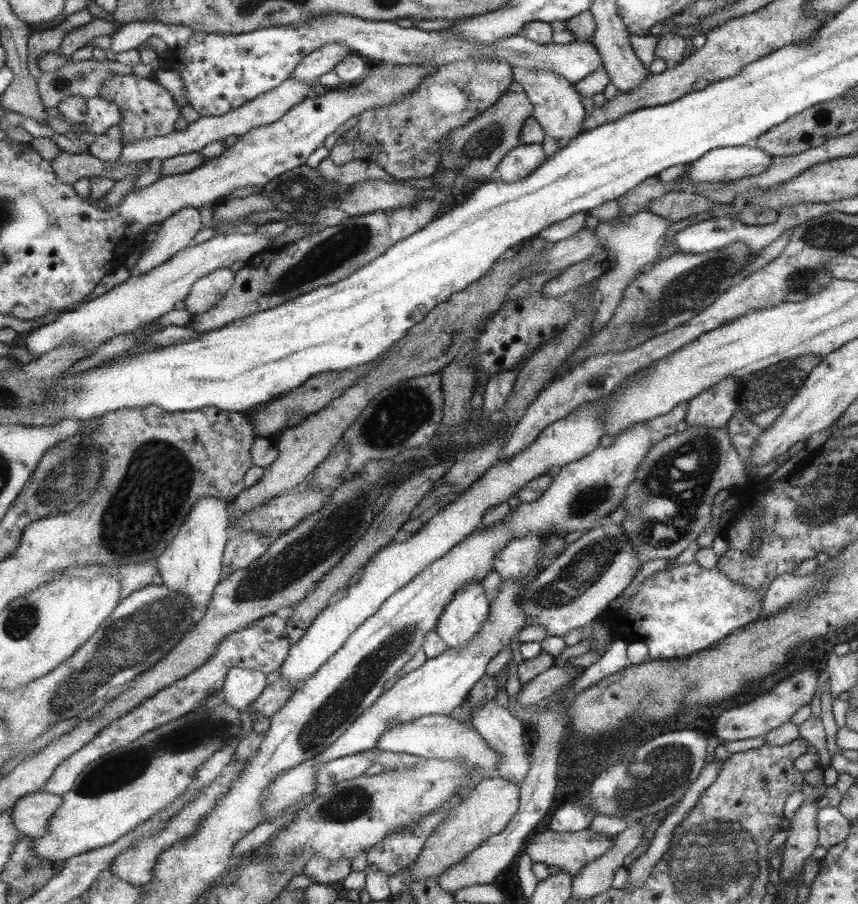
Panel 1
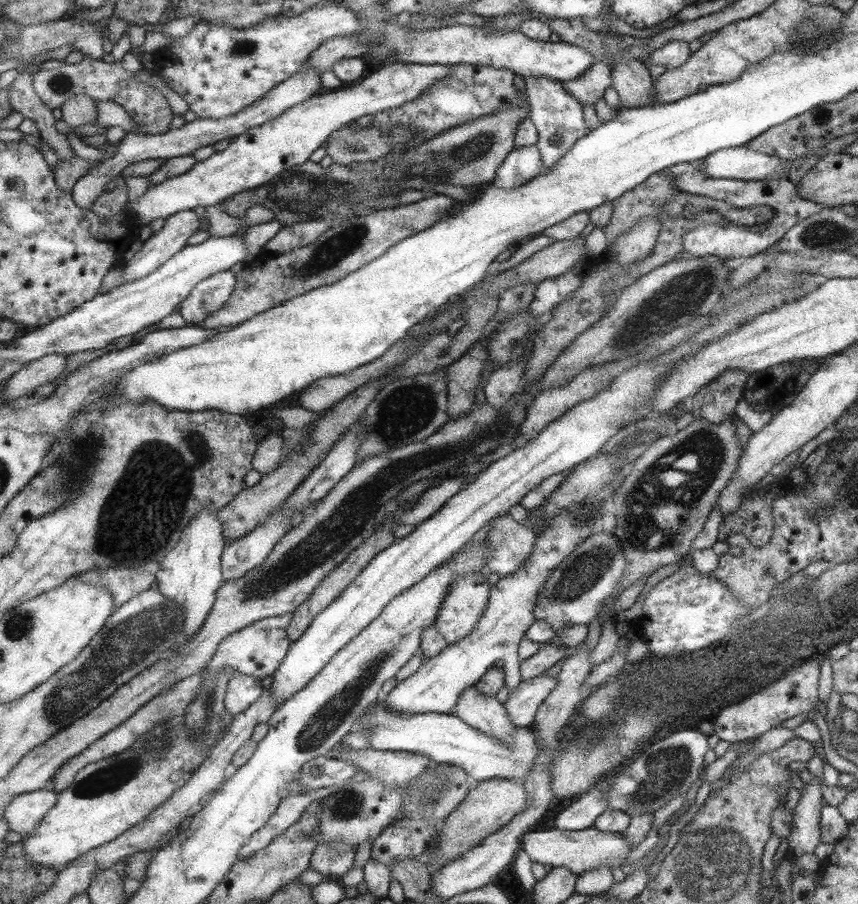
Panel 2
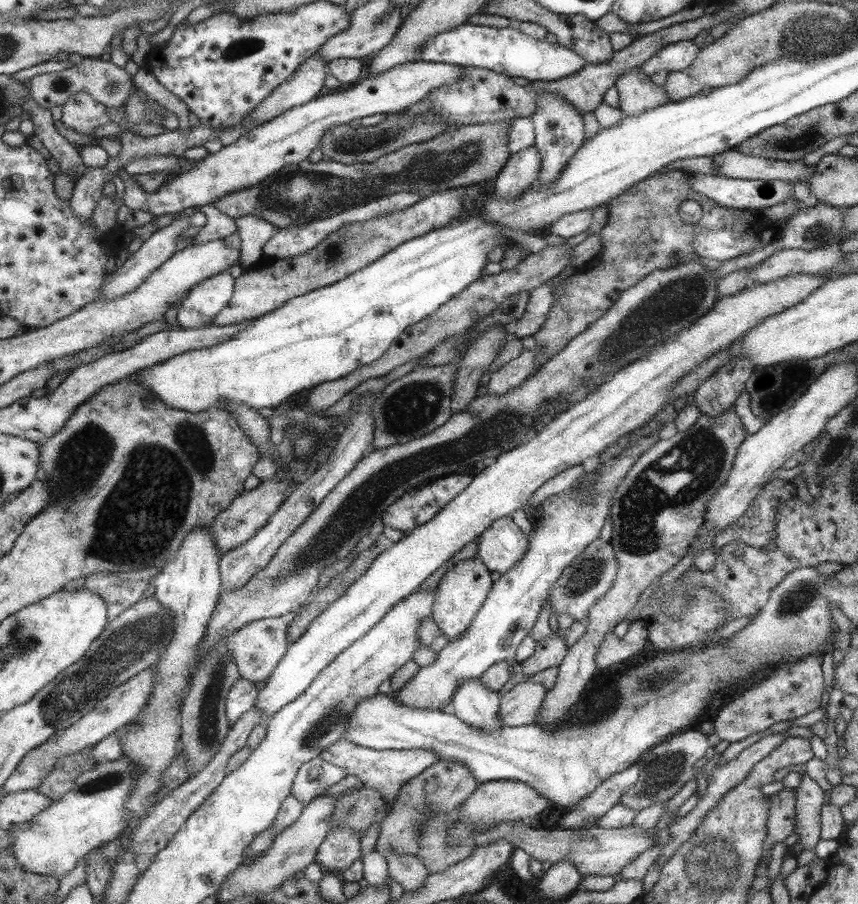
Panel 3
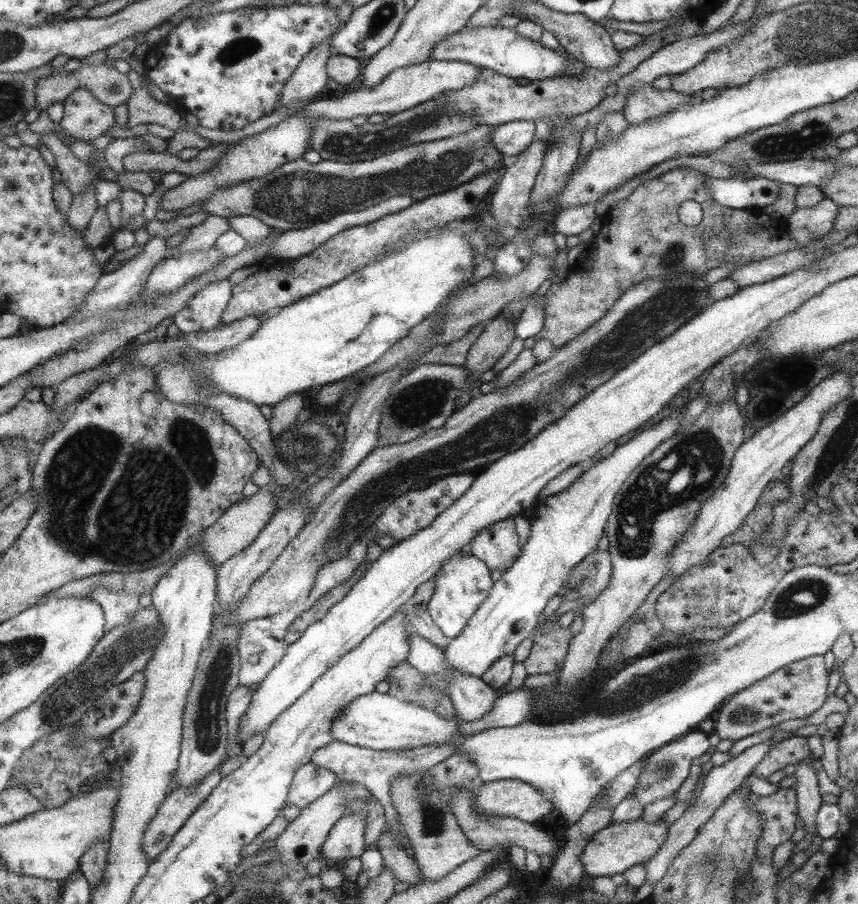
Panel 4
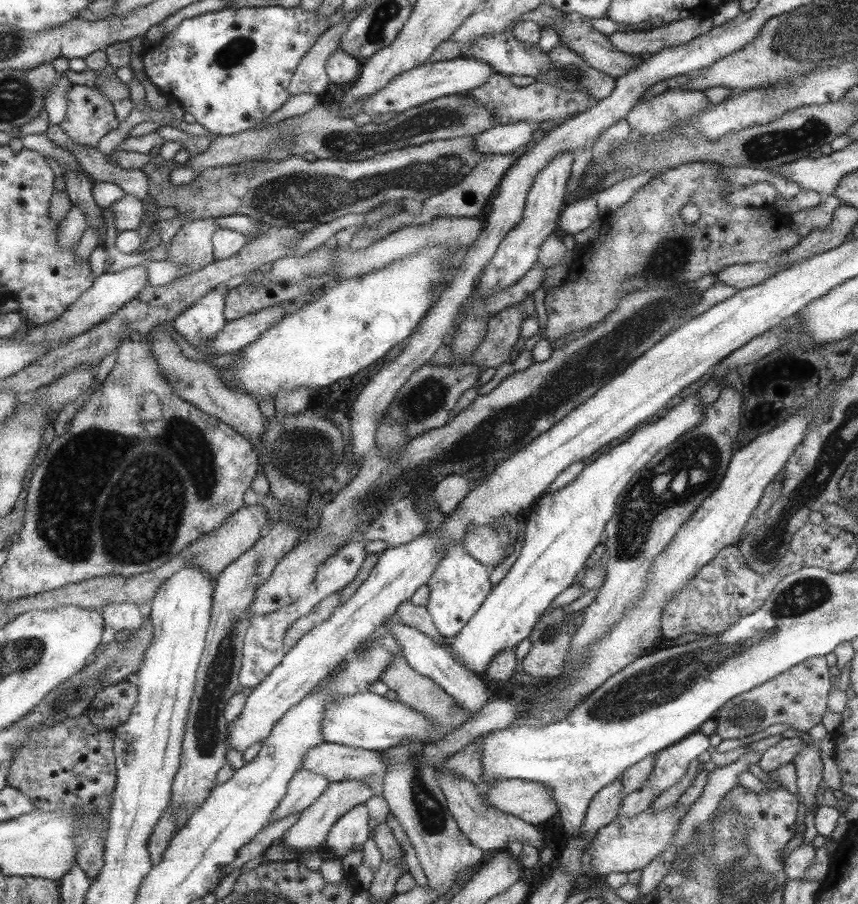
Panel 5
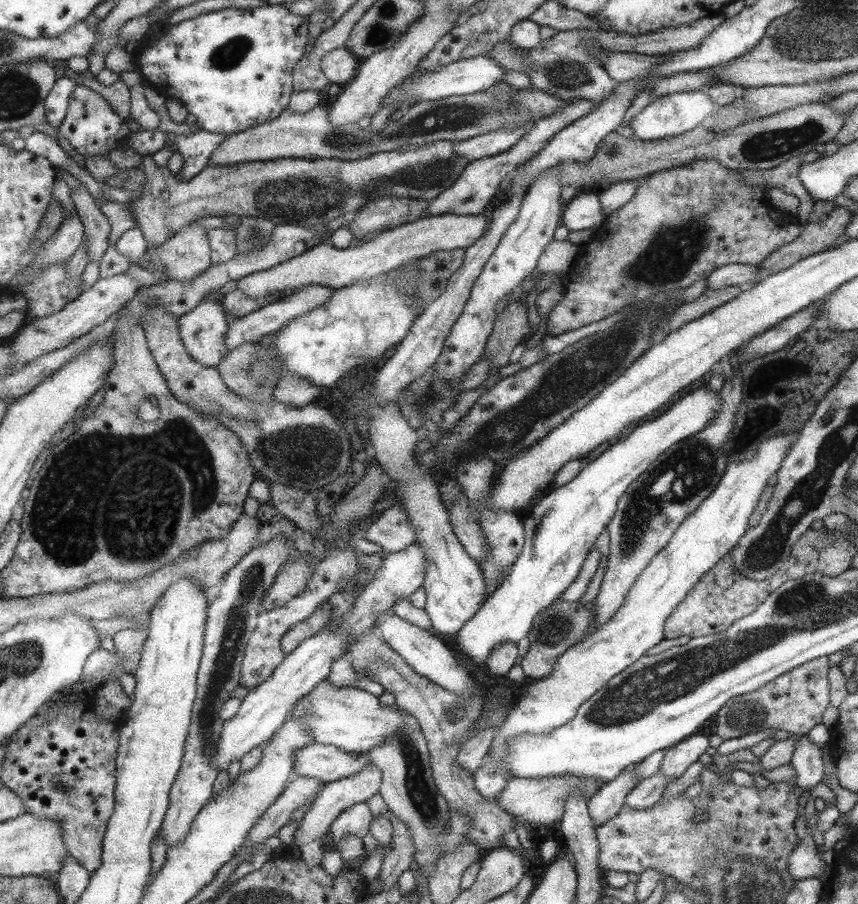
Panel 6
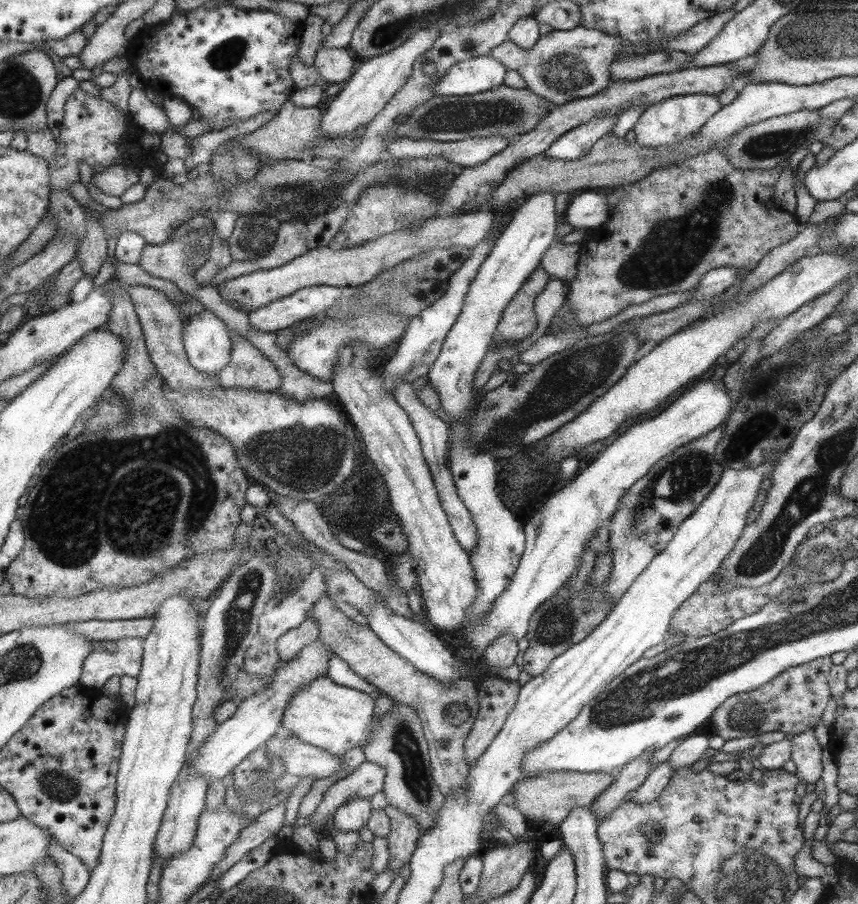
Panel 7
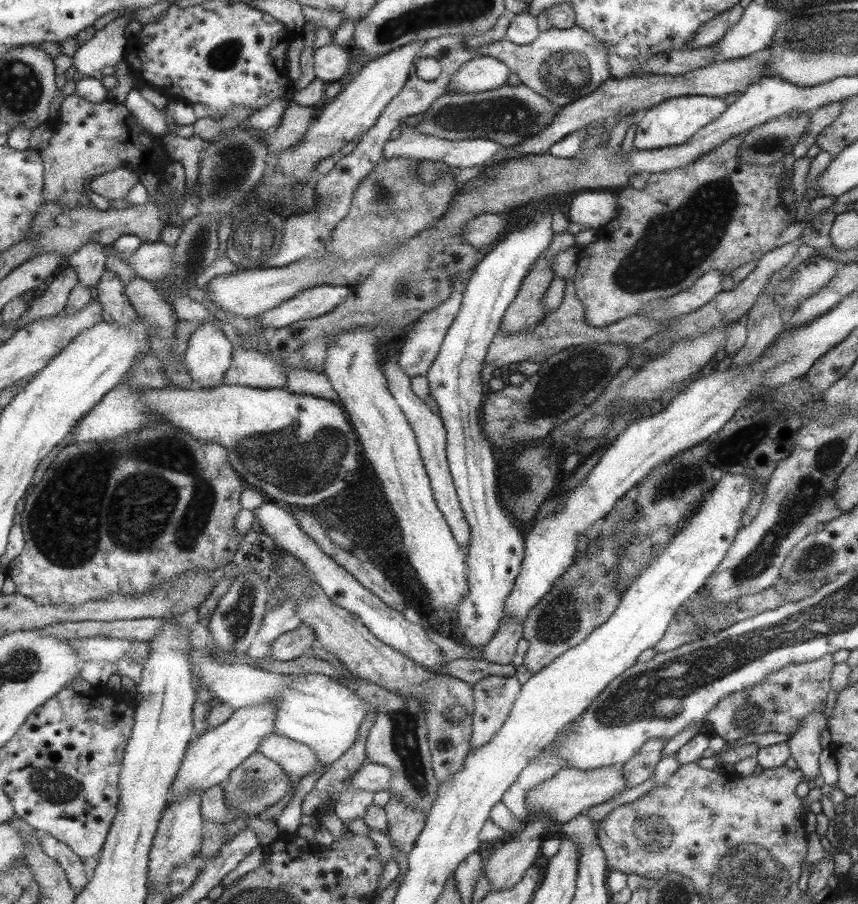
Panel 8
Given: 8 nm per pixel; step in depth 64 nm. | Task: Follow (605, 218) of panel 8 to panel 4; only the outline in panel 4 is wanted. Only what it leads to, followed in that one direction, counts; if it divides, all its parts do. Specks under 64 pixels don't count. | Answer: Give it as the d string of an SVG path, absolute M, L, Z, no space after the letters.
M591 203L583 204L577 208L567 208L567 210L554 215L553 230L563 236L579 235L583 230L589 228L595 217L595 208Z

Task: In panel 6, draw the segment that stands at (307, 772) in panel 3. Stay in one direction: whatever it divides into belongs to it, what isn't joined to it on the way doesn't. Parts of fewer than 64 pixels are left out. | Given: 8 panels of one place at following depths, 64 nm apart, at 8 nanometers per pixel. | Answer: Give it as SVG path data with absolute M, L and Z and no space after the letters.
M297 775L289 782L284 791L261 814L260 819L252 826L252 830L245 836L241 847L251 847L263 841L276 832L290 819L291 813L301 804L305 804L311 796L315 796L317 788L322 782L313 777Z

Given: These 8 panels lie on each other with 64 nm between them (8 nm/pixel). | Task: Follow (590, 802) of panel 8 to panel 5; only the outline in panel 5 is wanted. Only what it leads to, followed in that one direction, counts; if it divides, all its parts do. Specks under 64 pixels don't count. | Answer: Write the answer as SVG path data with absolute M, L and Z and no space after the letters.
M497 779L497 783L484 789L483 798L493 808L533 826L549 820L556 812L560 814L553 800L553 788L529 780Z

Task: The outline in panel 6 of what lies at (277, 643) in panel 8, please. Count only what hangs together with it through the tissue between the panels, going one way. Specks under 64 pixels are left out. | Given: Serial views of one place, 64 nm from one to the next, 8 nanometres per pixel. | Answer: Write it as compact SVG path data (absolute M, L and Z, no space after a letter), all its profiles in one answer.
M325 601L323 604L320 604L320 606L317 606L317 609L305 618L305 620L286 630L283 636L279 638L279 645L281 645L283 656L295 650L297 645L304 642L305 639L321 631L329 621L329 612L331 612L331 610L332 606L329 602Z

